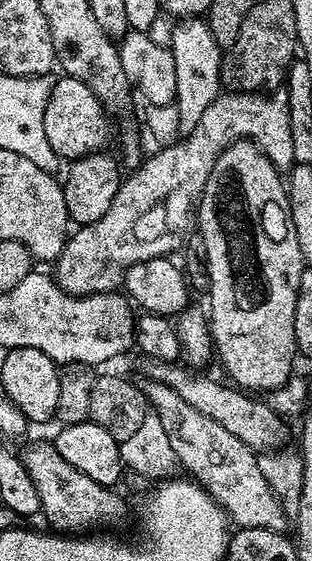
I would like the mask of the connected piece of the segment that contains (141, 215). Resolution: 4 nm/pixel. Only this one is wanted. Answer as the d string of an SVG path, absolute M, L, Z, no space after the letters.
M222 92L215 103L199 115L199 123L195 123L191 132L172 144L158 148L158 153L150 157L148 154L130 172L133 174L122 180L103 219L80 226L66 240L55 262L57 284L74 297L112 293L122 288L125 270L135 263L169 257L176 249L178 252L194 220L197 202L201 200L201 192L215 159L226 147L242 139L255 142L267 159L271 159L271 163L282 171L294 164L289 108L284 96Z

